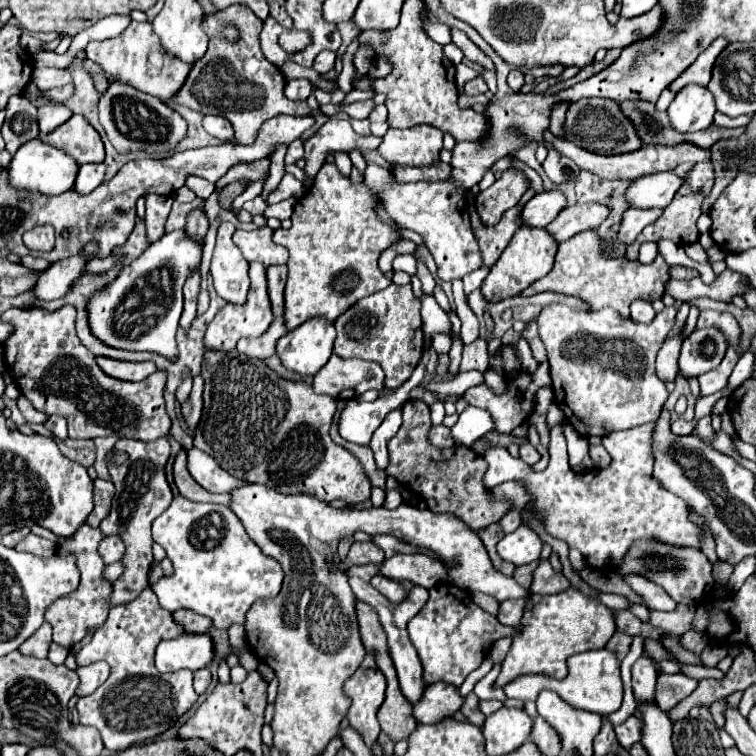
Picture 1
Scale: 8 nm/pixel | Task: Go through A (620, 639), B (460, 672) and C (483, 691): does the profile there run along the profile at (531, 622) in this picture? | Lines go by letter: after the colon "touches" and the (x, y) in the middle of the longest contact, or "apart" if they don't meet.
A: touches (609, 639)
B: touches (518, 632)
C: touches (495, 679)

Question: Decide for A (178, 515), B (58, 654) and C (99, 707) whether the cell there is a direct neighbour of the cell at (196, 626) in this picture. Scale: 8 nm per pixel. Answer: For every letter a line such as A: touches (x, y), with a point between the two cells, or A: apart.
A: touches (196, 612)
B: apart
C: touches (178, 622)

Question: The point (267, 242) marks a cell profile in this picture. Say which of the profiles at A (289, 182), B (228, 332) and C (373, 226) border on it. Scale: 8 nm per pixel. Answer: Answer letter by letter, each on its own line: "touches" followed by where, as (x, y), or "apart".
A: apart
B: touches (257, 261)
C: touches (282, 245)

